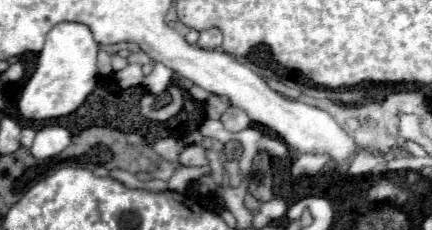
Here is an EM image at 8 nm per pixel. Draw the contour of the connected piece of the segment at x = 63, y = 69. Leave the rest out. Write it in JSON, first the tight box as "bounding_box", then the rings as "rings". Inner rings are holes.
{"bounding_box":[18,22,98,120],"rings":[[[76,22],[56,24],[46,36],[44,50],[37,53],[36,72],[24,86],[18,102],[20,114],[30,120],[48,120],[72,114],[96,86],[96,54],[98,44],[92,38],[90,28]]]}

